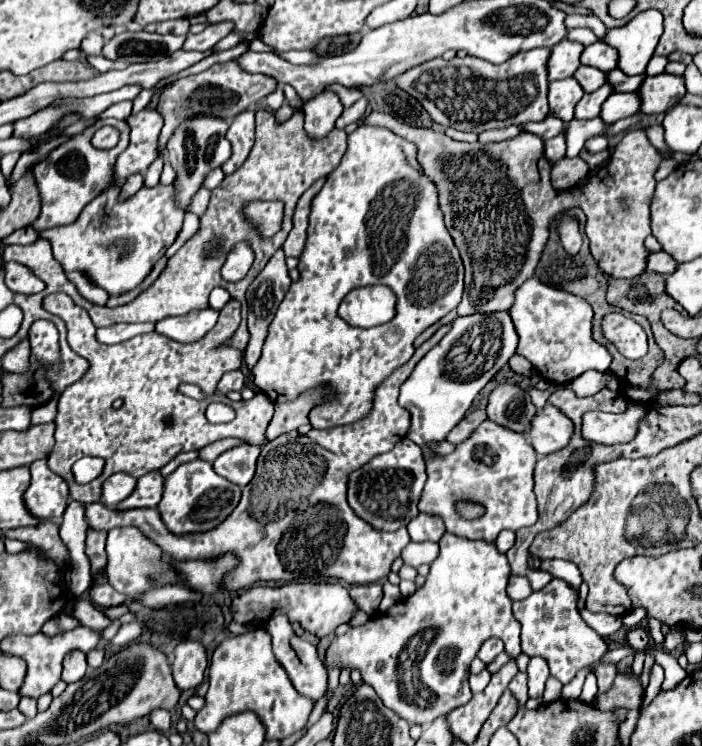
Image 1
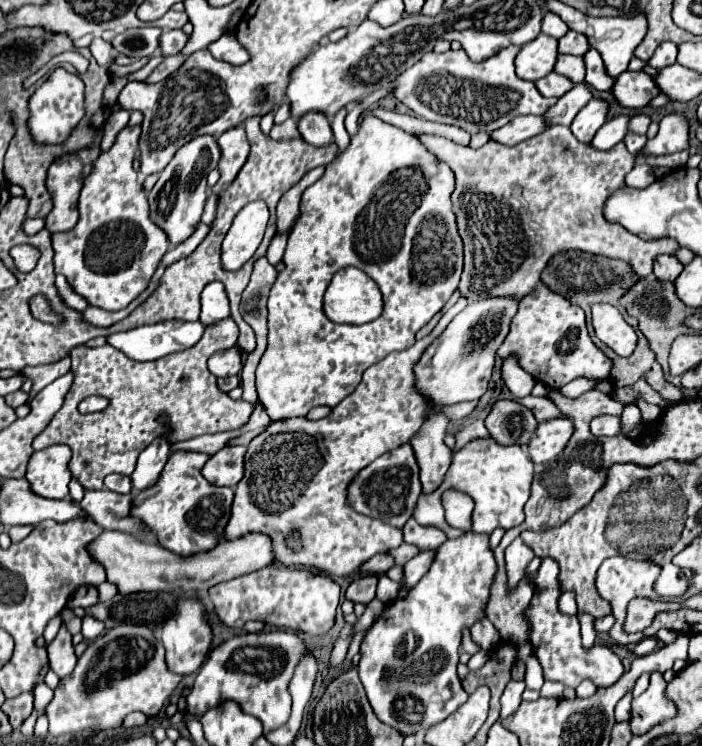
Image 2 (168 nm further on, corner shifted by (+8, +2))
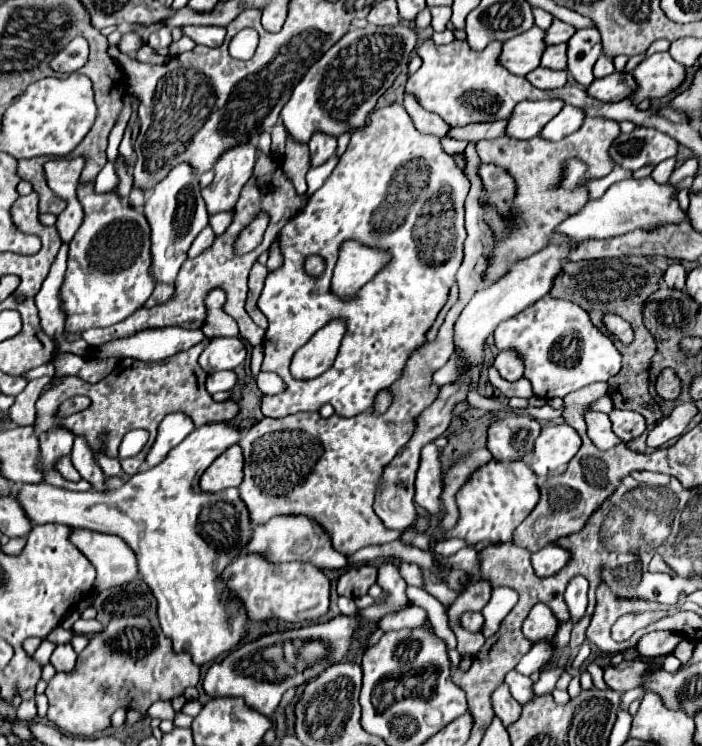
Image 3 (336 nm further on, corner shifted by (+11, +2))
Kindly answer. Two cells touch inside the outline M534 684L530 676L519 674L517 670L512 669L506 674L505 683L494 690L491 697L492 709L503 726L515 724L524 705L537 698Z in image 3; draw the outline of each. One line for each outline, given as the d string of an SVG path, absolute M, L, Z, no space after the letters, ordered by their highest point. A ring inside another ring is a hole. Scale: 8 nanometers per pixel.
M512 669L506 674L505 683L508 684L512 697L514 697L522 707L537 698L534 693L535 683L531 680L530 676L519 674L517 670Z
M502 683L500 687L494 690L491 703L495 717L500 718L505 727L515 724L522 714L522 705L512 697L512 693L506 683Z

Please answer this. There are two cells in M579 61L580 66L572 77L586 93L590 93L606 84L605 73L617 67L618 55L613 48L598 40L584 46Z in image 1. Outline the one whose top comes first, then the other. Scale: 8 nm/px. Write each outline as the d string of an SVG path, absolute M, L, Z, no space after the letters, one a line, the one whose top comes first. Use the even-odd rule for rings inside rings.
M598 40L594 44L584 46L582 56L579 57L580 65L592 66L592 68L599 69L600 72L610 72L618 63L617 52Z
M580 65L572 77L576 82L579 82L586 93L594 92L606 84L605 72L600 72L599 69L592 68L592 66Z

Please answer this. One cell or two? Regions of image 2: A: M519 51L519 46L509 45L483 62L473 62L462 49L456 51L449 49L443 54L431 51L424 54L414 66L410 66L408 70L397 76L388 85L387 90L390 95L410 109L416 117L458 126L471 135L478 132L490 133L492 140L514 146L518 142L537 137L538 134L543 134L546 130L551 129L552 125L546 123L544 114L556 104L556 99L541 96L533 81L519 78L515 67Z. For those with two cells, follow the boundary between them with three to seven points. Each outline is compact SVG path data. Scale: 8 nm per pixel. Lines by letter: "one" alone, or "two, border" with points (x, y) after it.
A: two, border (543, 115), (522, 114), (513, 117), (490, 133)

